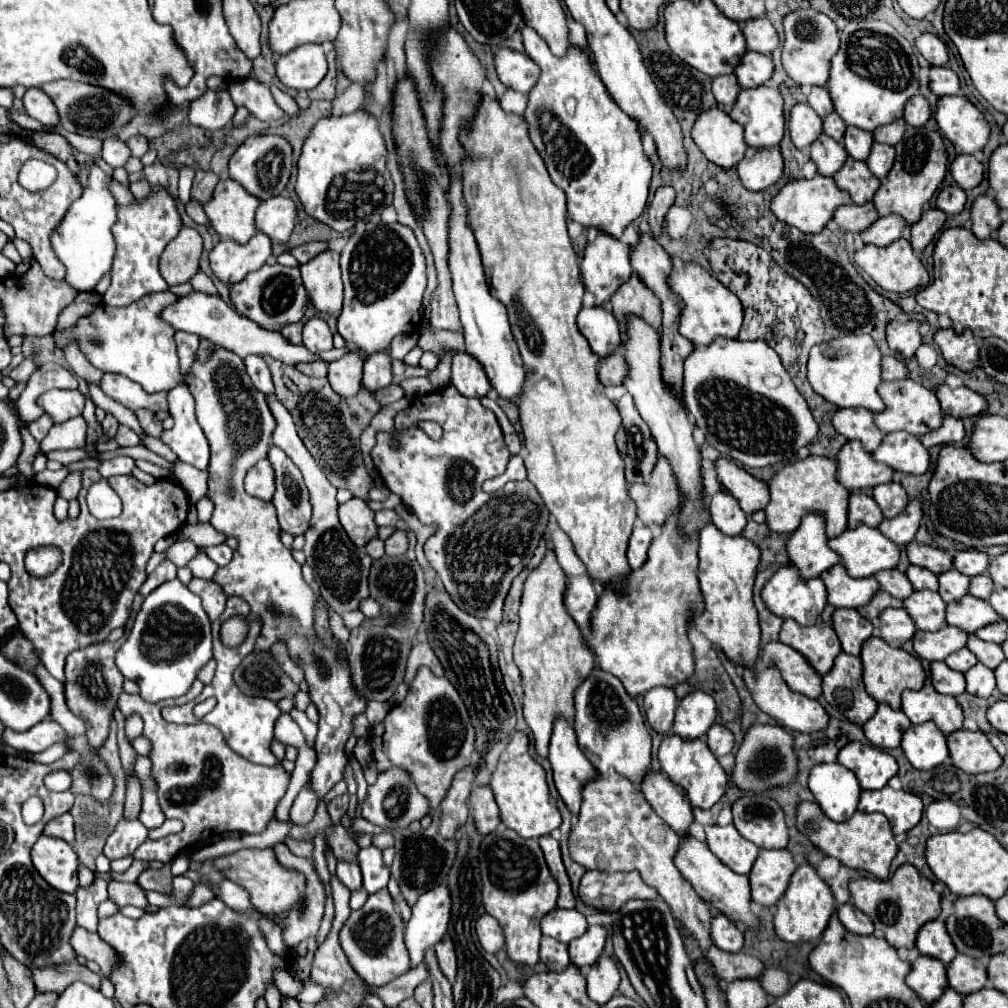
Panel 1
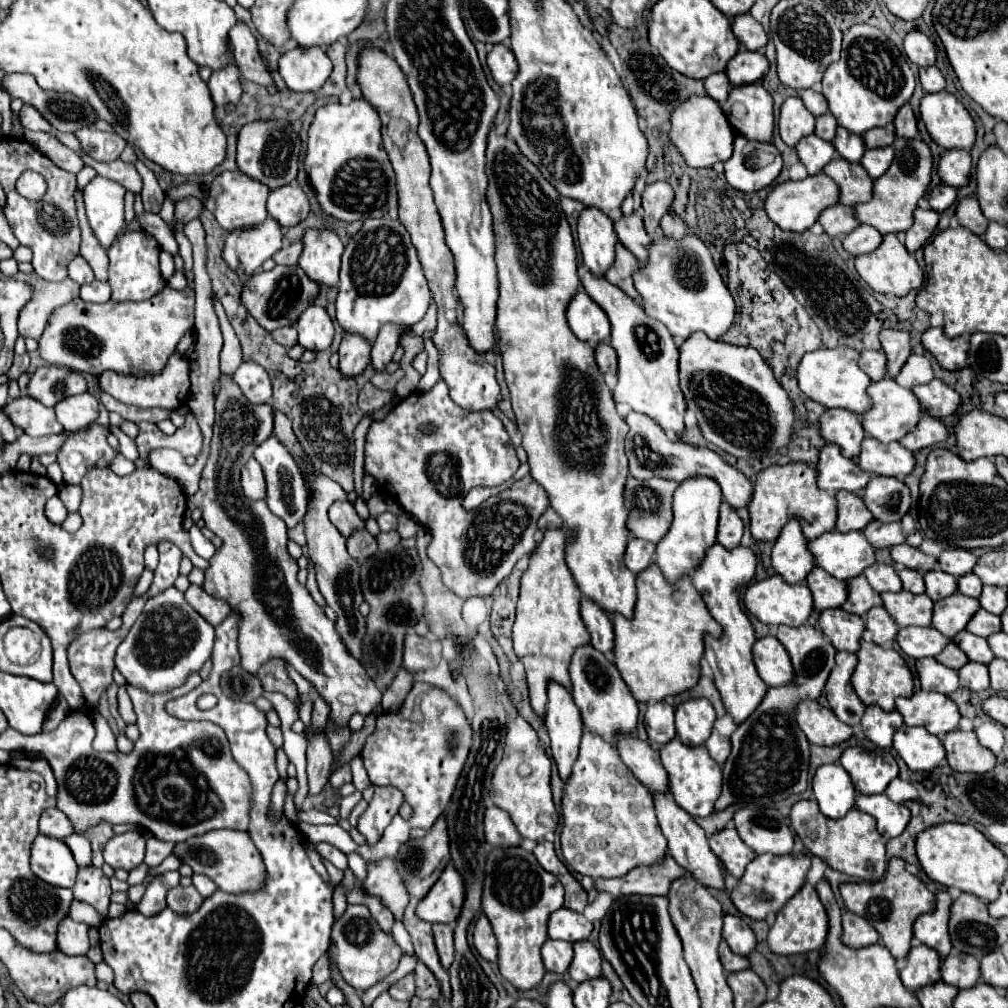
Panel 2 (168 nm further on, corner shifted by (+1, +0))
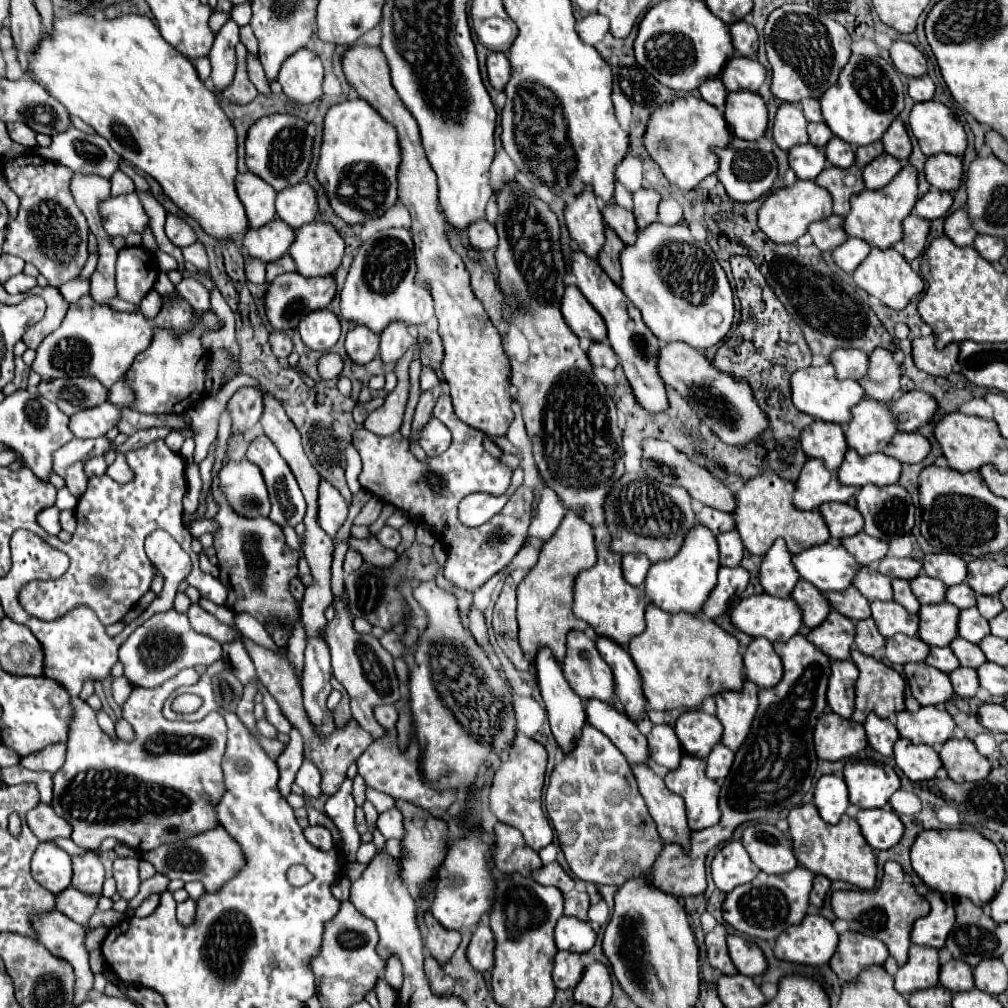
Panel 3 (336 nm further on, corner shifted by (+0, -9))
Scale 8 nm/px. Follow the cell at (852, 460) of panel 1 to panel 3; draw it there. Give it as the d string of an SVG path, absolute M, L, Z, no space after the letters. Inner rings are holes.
M808 460L796 480L794 506L798 510L816 510L824 502L848 502L858 488L838 484L834 472L826 470L820 460Z

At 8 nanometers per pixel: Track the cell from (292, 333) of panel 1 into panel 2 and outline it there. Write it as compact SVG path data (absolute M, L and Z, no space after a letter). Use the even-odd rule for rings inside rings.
M293 325L281 327L281 329L273 331L271 335L273 335L273 339L275 339L277 343L281 343L281 345L287 347L287 349L291 349L293 345L297 345L297 329L295 329Z

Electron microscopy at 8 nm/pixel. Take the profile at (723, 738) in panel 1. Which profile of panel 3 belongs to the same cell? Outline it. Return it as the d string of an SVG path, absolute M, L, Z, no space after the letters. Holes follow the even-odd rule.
M718 744L714 748L714 752L710 752L706 764L706 776L712 778L712 780L722 780L728 776L730 772L730 766L734 762L734 752L730 752L730 748L726 748L724 744Z

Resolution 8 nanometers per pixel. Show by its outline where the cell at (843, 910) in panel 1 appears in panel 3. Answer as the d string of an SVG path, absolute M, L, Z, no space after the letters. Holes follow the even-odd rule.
M844 932L830 968L842 982L854 982L866 966L882 966L888 958L888 948L878 938L860 936L858 932Z

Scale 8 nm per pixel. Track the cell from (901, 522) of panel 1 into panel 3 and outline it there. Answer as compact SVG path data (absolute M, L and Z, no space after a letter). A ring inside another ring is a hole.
M864 532L850 538L842 538L840 544L858 560L860 566L872 566L872 562L882 560L888 552L888 544L884 540L874 540Z

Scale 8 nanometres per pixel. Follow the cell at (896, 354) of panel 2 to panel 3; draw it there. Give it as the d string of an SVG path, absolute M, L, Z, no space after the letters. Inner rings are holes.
M876 348L868 358L868 372L858 380L864 394L876 402L888 404L900 390L900 366L894 362L892 352Z

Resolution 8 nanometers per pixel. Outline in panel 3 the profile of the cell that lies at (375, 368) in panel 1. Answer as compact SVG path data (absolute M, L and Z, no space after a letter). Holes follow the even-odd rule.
M394 320L380 334L380 356L384 362L396 362L410 348L410 344L414 344L414 338L410 336L406 322Z

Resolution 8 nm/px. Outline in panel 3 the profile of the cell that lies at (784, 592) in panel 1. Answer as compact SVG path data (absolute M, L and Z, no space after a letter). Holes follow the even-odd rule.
M768 594L744 598L730 612L730 620L740 632L752 638L762 636L770 642L790 640L802 626L800 618L794 600Z

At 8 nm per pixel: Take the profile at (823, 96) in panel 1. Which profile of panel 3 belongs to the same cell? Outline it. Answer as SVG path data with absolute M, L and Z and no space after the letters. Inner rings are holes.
M806 98L800 102L802 104L802 110L804 110L804 116L808 122L820 122L822 120L822 112L820 112L820 102L814 100L814 98Z

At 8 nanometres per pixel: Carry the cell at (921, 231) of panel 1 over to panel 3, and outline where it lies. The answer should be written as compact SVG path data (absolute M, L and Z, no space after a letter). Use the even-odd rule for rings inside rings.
M910 214L902 222L902 232L904 232L904 236L902 236L902 242L904 242L904 258L908 262L912 262L926 248L928 230L930 230L930 222L928 220L922 220L916 214Z

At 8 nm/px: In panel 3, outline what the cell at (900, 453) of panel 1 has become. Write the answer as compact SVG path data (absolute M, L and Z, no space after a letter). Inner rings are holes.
M846 452L840 468L838 468L838 482L846 486L862 488L864 484L896 484L900 478L902 464L898 460L892 460L886 454L870 454L870 456L858 456L856 452Z

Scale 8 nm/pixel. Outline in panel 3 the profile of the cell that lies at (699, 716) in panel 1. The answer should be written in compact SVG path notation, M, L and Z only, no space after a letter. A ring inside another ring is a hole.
M688 710L676 720L676 736L686 754L706 760L712 748L720 742L722 724L716 716L704 710Z

